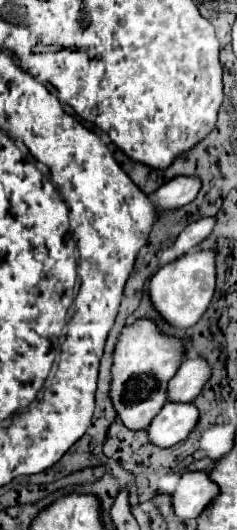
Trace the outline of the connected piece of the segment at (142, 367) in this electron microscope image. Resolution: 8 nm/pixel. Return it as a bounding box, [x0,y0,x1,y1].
[111,318,185,430]

